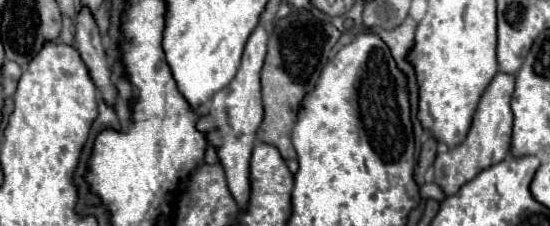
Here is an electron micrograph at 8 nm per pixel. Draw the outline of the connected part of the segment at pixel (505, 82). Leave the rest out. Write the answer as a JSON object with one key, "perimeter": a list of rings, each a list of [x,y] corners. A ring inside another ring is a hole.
{"perimeter":[[[497,73],[495,79],[489,83],[487,91],[483,93],[477,111],[473,115],[473,125],[467,135],[467,139],[453,147],[437,153],[433,169],[433,181],[443,189],[445,195],[457,193],[467,181],[471,181],[477,173],[483,169],[489,169],[491,165],[497,165],[509,155],[509,145],[511,145],[511,129],[513,129],[513,113],[511,113],[511,95],[515,87],[515,77],[507,73]]]}

